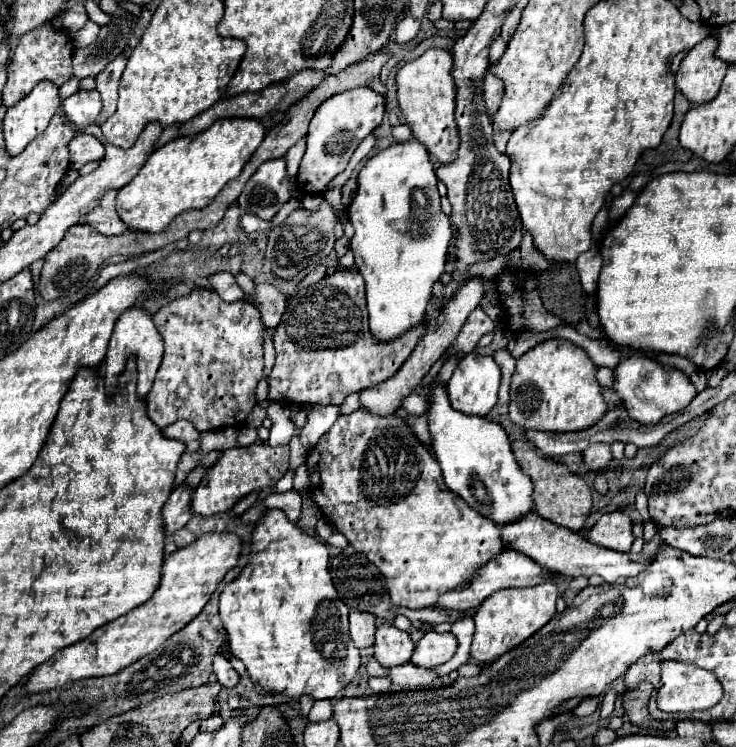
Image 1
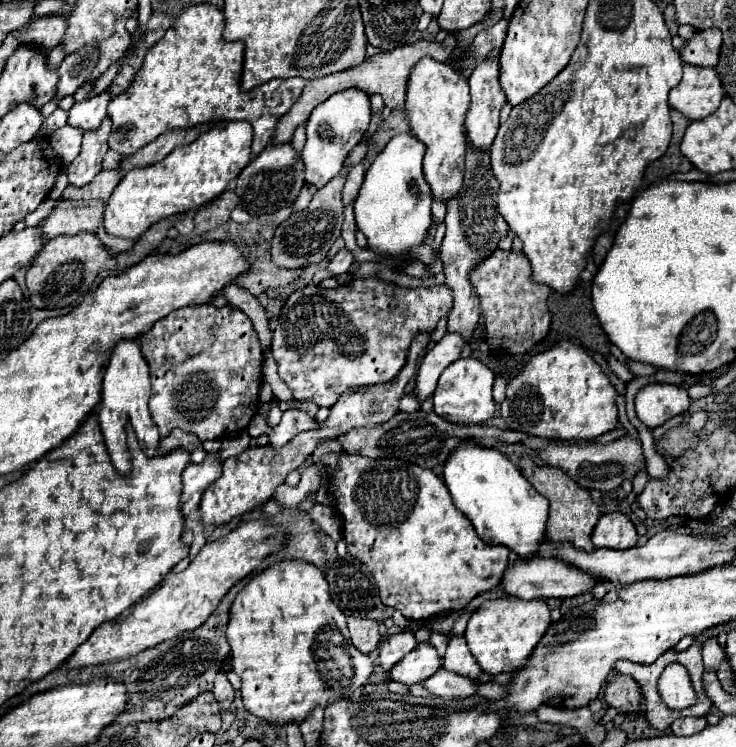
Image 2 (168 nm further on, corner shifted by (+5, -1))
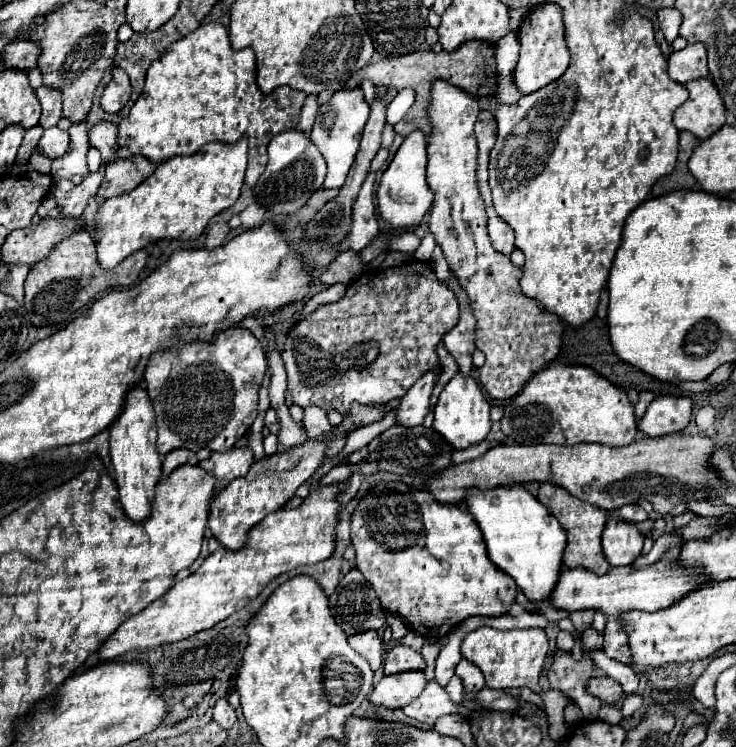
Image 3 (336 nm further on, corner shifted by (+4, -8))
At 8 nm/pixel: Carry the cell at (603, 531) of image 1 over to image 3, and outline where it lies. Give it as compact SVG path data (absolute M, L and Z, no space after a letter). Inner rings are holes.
M609 519L603 529L603 553L611 567L631 565L643 549L641 531L627 521Z

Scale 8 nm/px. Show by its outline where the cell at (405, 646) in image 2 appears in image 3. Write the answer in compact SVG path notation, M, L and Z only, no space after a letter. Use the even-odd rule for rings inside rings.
M397 645L387 653L385 659L385 675L395 675L397 671L423 671L427 665L421 653L413 651L411 647Z

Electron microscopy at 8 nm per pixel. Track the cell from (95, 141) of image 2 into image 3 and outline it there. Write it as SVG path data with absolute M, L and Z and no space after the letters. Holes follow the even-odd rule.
M103 167L97 173L89 173L81 181L81 185L71 185L71 183L63 185L63 179L57 179L57 187L55 187L55 179L53 179L51 193L57 201L57 207L61 209L59 217L65 217L65 219L81 217L87 201L97 195L101 181L103 181Z

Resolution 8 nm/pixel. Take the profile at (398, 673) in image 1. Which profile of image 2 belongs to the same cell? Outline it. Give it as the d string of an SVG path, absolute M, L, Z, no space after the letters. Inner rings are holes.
M440 668L436 674L432 674L422 684L430 694L436 694L442 698L466 698L466 696L476 694L474 680L454 674L454 672L448 672L444 668Z

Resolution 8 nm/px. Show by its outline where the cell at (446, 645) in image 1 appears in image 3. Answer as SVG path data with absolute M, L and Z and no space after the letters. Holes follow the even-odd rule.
M405 671L383 677L371 691L369 701L387 709L403 709L425 689L427 681L423 671Z

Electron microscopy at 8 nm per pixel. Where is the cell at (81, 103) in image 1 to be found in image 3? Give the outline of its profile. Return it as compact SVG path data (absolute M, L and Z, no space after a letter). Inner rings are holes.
M99 123L89 131L89 143L101 151L105 163L115 161L117 151L117 125L115 123Z

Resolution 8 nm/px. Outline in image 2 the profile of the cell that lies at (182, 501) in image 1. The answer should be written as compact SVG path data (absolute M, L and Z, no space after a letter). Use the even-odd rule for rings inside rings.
M208 454L202 464L188 464L188 468L182 472L182 496L180 496L180 510L188 518L192 510L198 508L204 488L212 484L222 474L222 464L216 460L214 454Z

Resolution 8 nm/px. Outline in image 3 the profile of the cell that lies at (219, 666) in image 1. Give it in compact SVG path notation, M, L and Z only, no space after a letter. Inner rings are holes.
M225 697L219 699L219 701L215 703L215 709L213 709L213 721L219 723L223 729L231 729L231 727L235 725L237 713L235 713L235 709L227 703Z

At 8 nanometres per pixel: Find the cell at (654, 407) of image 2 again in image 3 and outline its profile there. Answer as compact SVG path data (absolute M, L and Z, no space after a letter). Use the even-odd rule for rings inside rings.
M657 397L651 401L645 417L639 421L639 431L649 437L663 437L683 431L691 421L693 403L687 397Z

